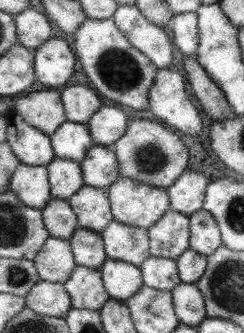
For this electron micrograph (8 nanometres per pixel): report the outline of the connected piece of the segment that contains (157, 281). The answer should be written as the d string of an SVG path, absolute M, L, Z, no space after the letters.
M151 256L141 266L143 282L147 287L173 292L183 280L175 259Z

